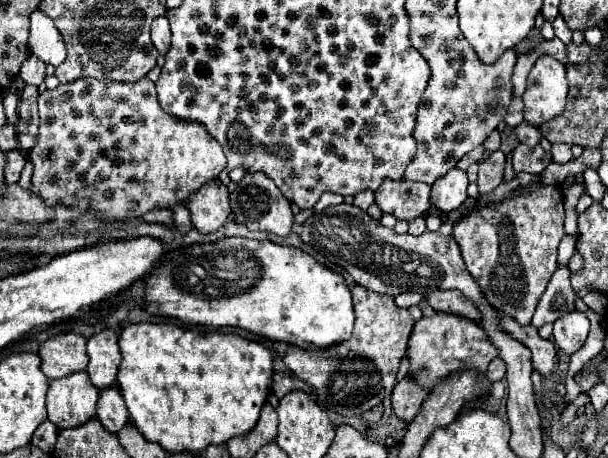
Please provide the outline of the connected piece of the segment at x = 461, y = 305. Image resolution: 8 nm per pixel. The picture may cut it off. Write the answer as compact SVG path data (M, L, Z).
M436 290L430 292L424 300L438 312L452 312L470 320L480 318L480 312L474 308L474 304L468 298L464 298L464 294L458 290Z

